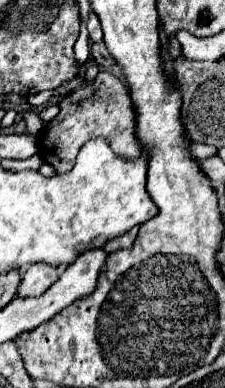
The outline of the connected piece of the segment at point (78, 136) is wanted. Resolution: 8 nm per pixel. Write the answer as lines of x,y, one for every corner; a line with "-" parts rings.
99,71
93,81
81,83
81,87
69,95
65,95
59,103
59,113
53,117
45,129
39,133
39,155
45,163
53,167
55,173
71,171
75,165
75,157
79,149
95,137
103,137
109,141
111,149
123,159
137,159
141,157
143,149
139,141
135,141
135,115
131,109
131,99
127,85
111,75
109,71

